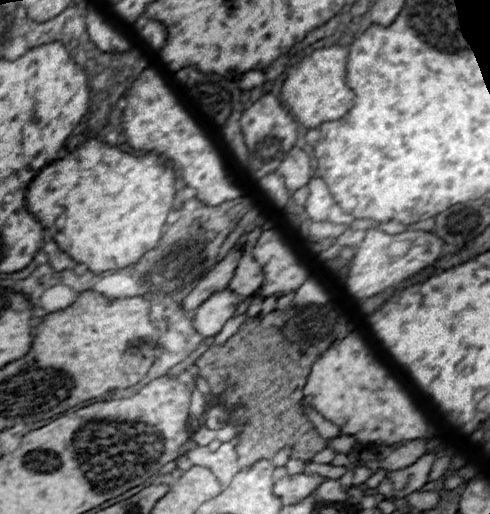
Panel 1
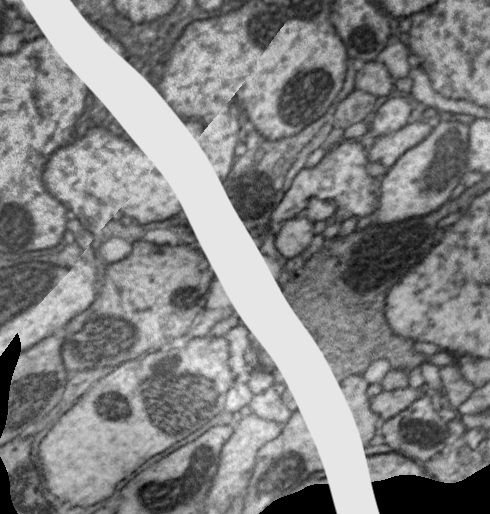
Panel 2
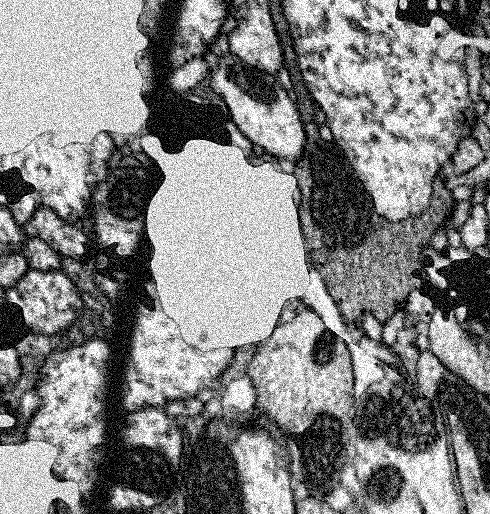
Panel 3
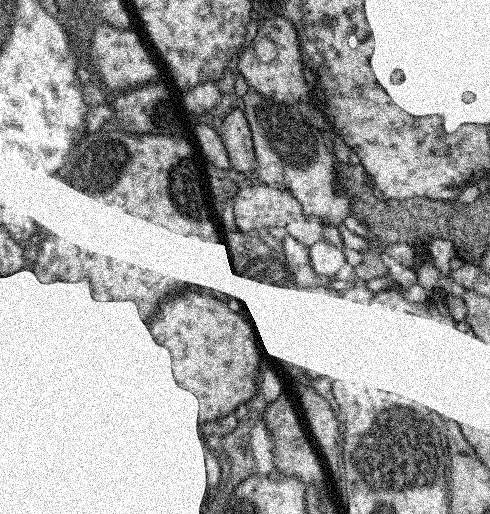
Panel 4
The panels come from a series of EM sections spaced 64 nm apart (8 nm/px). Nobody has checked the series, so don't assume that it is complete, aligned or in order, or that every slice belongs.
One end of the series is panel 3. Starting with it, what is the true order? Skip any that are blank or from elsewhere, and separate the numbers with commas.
3, 2, 1, 4

